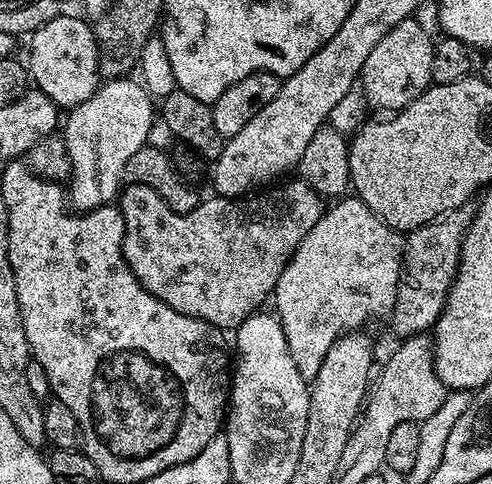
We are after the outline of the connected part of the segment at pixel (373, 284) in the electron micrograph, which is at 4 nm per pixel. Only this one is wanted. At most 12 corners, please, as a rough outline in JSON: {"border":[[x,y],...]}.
{"border":[[340,197],[302,237],[274,314],[302,377],[391,316],[405,236]]}

